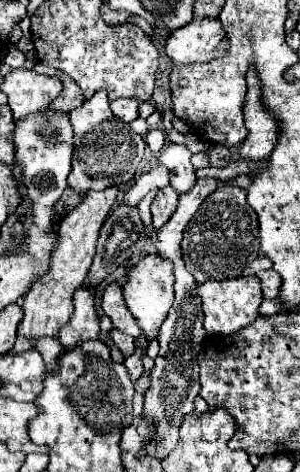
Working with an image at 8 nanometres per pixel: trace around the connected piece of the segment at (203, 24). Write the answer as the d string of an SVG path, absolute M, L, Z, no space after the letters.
M213 18L193 20L187 26L173 30L165 46L167 56L179 64L209 62L225 56L225 50L225 30L221 28L221 22Z

